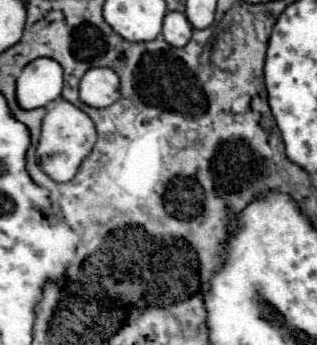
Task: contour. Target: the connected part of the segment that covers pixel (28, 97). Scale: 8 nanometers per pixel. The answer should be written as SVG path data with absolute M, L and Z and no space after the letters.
M36 58L24 66L16 82L18 104L26 110L48 106L62 94L62 66L52 58Z

